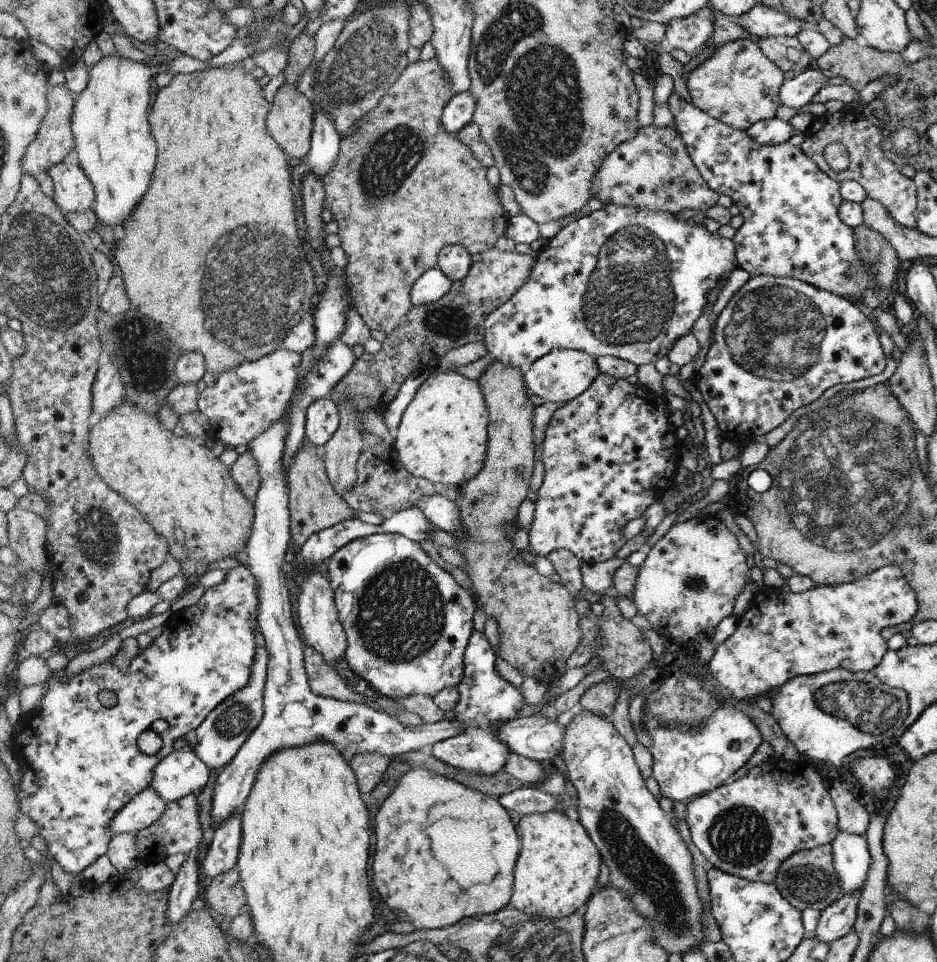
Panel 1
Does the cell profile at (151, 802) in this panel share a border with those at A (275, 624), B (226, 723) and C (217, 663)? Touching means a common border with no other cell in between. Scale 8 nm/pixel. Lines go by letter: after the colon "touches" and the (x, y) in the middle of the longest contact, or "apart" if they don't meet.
A: apart
B: apart
C: touches (125, 808)

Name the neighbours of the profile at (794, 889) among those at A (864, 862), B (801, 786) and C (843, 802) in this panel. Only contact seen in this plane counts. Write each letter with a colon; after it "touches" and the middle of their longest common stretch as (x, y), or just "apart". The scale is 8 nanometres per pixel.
A: touches (835, 869)
B: touches (797, 852)
C: apart

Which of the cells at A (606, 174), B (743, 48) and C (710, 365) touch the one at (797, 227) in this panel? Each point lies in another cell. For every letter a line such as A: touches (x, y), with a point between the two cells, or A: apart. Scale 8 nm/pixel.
A: touches (695, 163)
B: touches (717, 119)
C: touches (796, 279)

